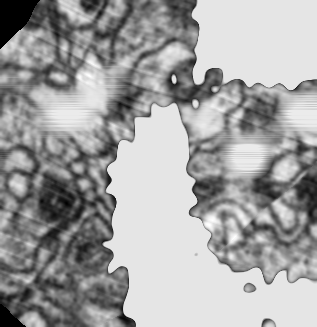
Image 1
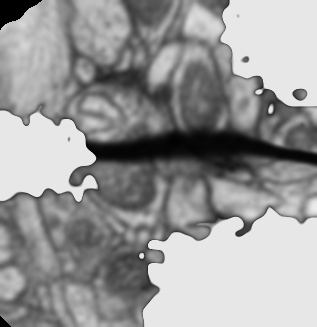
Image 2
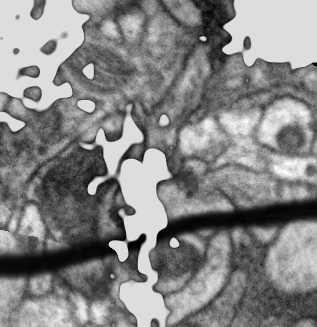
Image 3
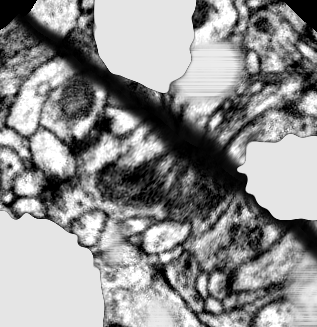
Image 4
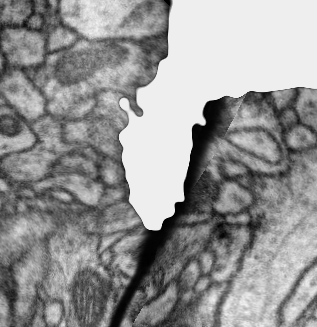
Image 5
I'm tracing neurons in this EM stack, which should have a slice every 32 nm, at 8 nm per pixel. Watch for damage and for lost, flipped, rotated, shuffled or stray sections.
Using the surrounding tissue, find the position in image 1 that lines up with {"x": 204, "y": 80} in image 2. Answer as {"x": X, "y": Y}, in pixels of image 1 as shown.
{"x": 269, "y": 122}

